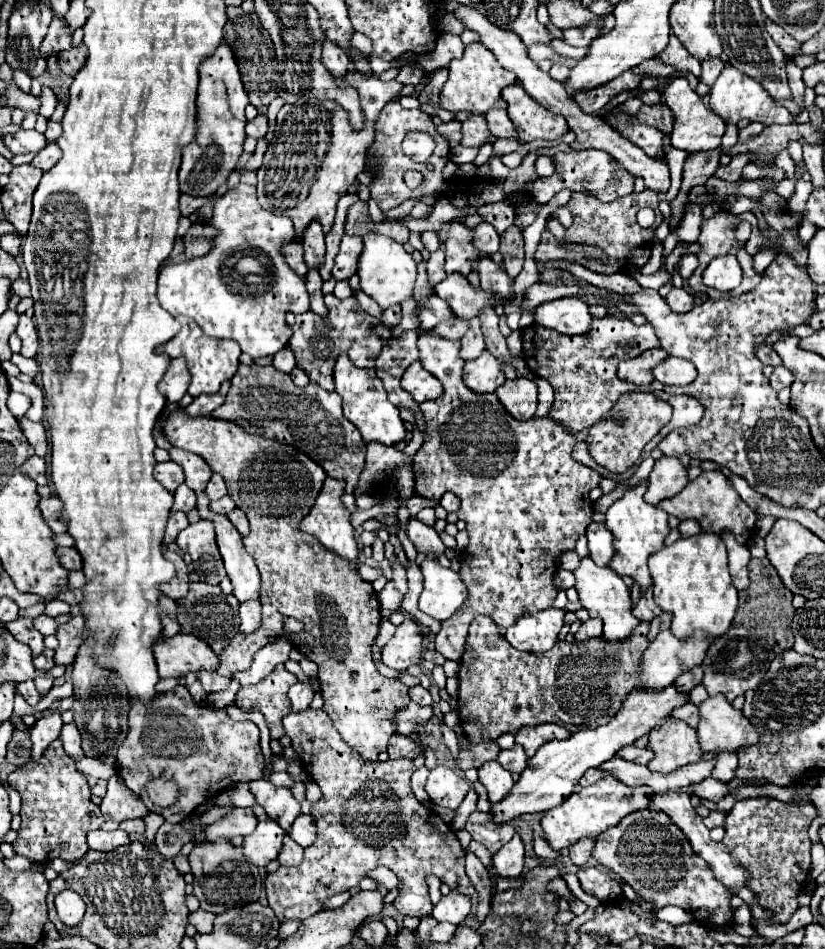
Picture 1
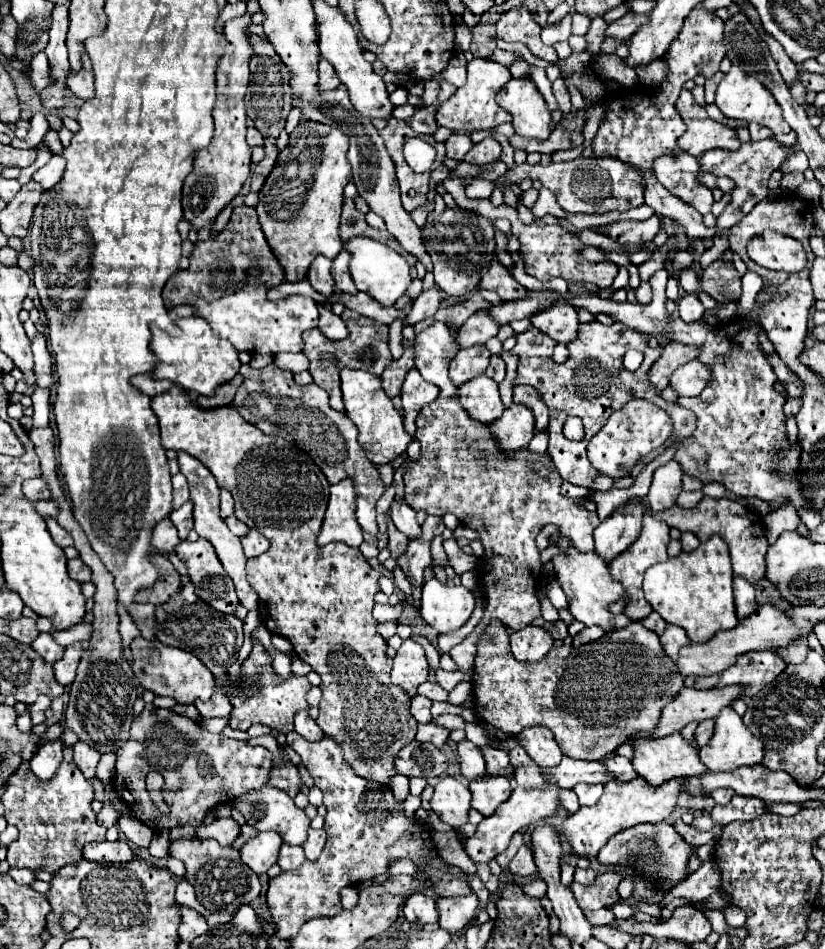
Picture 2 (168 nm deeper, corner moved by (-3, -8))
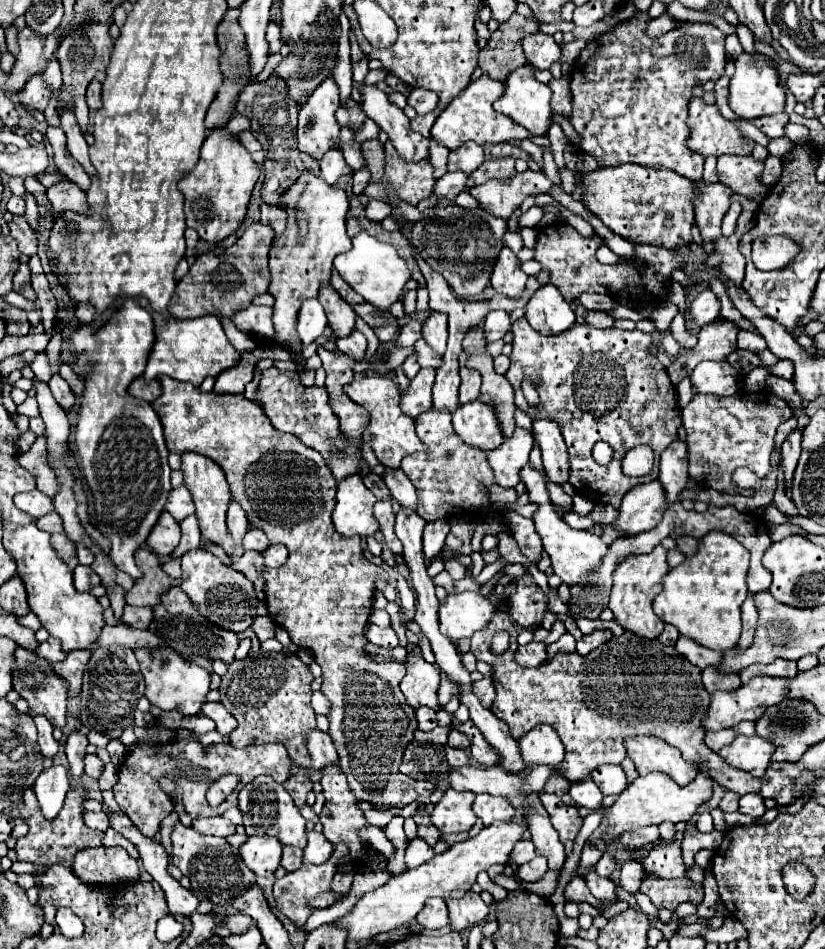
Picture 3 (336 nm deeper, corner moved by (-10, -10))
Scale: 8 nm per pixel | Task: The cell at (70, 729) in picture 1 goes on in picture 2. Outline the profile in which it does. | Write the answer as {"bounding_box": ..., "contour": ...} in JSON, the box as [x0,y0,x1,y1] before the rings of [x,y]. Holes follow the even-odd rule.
{"bounding_box":[73,741,99,779],"contour":[[[77,741],[73,745],[73,759],[77,763],[77,767],[81,769],[81,773],[87,777],[87,779],[93,779],[95,777],[95,767],[99,763],[99,753],[95,749],[91,749],[87,743],[81,743]]]}

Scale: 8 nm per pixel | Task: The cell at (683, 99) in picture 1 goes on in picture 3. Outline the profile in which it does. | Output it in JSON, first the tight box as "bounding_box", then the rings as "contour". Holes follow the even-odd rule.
{"bounding_box":[688,97,754,157],"contour":[[[694,97],[690,101],[688,115],[688,147],[702,157],[714,155],[752,155],[754,141],[744,137],[738,127],[726,121],[716,105],[706,105],[702,99]]]}

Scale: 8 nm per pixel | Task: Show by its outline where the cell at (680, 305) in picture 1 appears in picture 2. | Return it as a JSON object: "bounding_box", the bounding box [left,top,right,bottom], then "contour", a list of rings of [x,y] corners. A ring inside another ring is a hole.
{"bounding_box":[677,295,705,323],"contour":[[[685,295],[685,297],[681,297],[681,299],[677,301],[677,305],[679,305],[679,315],[681,315],[681,319],[685,319],[687,323],[701,319],[703,313],[705,313],[701,301],[699,301],[695,295]]]}

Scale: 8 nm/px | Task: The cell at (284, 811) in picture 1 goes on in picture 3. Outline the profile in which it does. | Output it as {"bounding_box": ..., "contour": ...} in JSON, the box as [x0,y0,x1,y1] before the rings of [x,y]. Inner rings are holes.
{"bounding_box":[238,775,306,849],"contour":[[[260,775],[250,781],[238,795],[238,807],[244,815],[246,835],[266,835],[276,837],[282,845],[292,845],[304,849],[306,845],[306,819],[300,815],[288,791],[268,775]]]}

